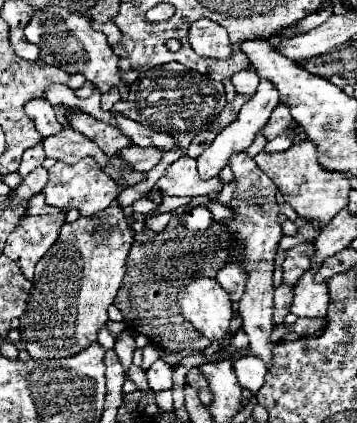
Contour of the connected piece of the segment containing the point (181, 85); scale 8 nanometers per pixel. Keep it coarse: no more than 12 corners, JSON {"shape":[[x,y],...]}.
{"shape":[[181,63],[141,73],[113,111],[175,137],[122,208],[154,189],[223,111],[223,83]]}

